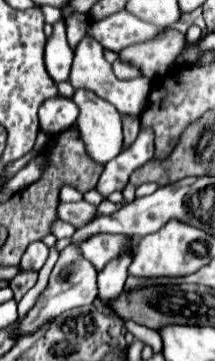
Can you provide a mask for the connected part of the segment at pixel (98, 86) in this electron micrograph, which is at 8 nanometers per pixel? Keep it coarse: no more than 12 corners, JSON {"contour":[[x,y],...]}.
{"contour":[[85,36],[69,82],[135,114],[151,92],[143,76],[119,80],[97,40]]}

